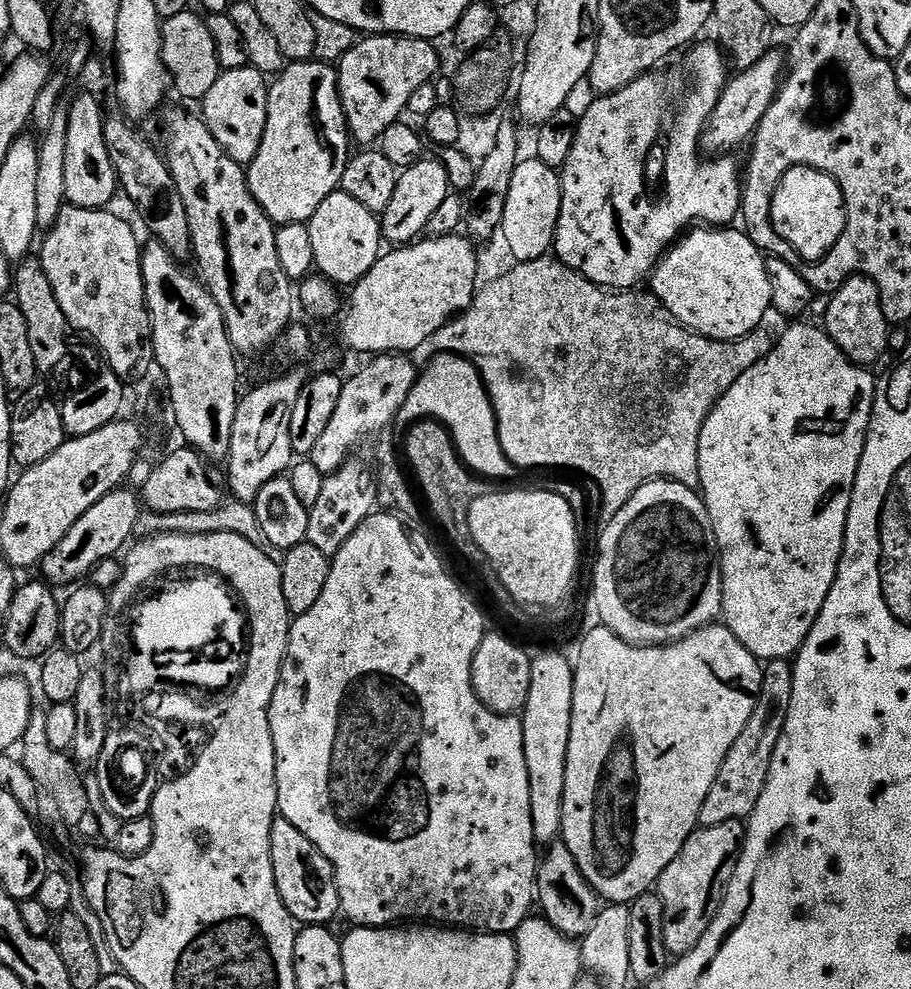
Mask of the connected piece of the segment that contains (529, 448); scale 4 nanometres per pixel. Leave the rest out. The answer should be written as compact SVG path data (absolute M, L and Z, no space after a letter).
M545 258L542 260L525 260L523 262L516 262L511 265L513 268L509 272L501 274L497 280L492 280L488 285L481 287L476 295L472 298L472 304L469 308L465 308L459 316L451 319L448 323L438 329L432 335L430 341L431 347L436 347L437 353L451 352L454 356L461 356L464 360L469 360L473 366L478 370L478 374L484 383L484 389L488 392L488 396L492 400L492 408L496 412L496 429L500 435L500 445L505 454L508 455L509 460L517 469L520 468L573 468L576 472L585 472L594 483L600 484L600 496L604 499L604 517L605 521L612 520L614 514L618 514L618 510L622 510L622 506L626 506L626 502L630 502L630 498L643 485L648 484L652 480L677 480L682 486L687 488L699 489L700 487L700 471L698 470L698 442L700 441L700 431L706 422L708 415L712 413L713 406L716 405L722 398L722 394L726 394L726 390L730 390L730 386L734 386L734 382L738 382L738 378L742 378L742 374L746 374L746 370L750 370L750 366L754 366L758 362L762 362L762 358L766 358L766 354L772 352L774 343L774 336L767 332L767 327L761 326L755 328L750 334L746 334L737 340L711 340L709 336L697 336L694 332L689 332L682 324L677 324L675 320L669 318L662 311L655 296L649 294L647 291L632 291L632 290L609 290L600 287L599 284L591 284L590 281L584 277L581 272L574 268L567 268L562 261L555 258Z

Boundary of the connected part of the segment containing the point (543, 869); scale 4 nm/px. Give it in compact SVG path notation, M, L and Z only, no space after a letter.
M562 842L547 845L545 854L536 869L536 900L541 908L543 919L548 920L564 936L583 937L594 922L602 904L590 882L578 870L578 862L574 862L574 854Z

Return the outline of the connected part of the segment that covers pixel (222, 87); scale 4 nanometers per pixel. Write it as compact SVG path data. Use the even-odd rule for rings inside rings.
M245 66L238 70L221 71L218 82L210 86L210 94L206 94L203 98L204 125L230 154L230 158L234 158L234 162L247 166L256 156L266 126L269 87L269 81L257 68Z

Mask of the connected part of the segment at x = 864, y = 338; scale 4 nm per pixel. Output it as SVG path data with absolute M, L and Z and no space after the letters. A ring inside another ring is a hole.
M852 276L836 292L831 293L822 327L828 337L854 364L872 366L888 351L890 325L882 310L878 286L867 276Z

